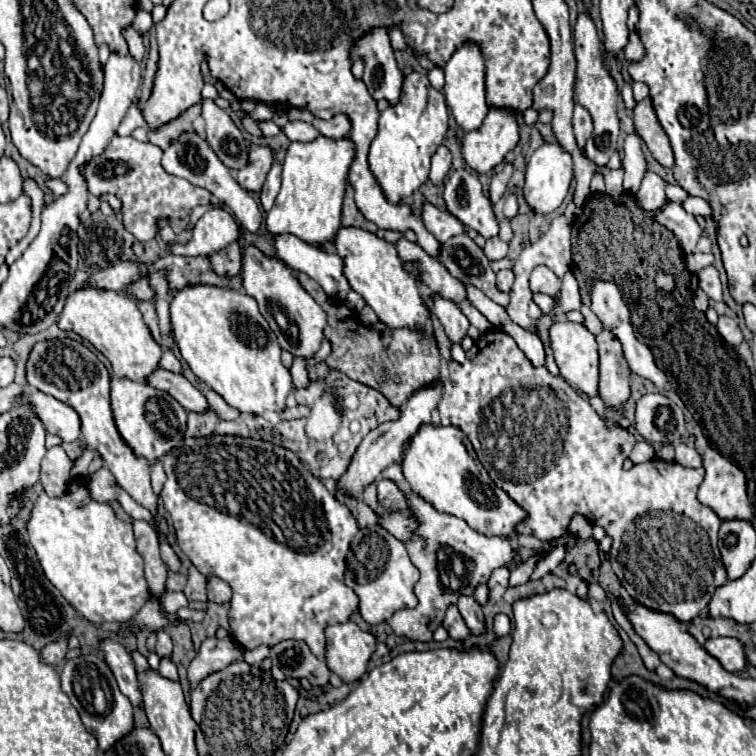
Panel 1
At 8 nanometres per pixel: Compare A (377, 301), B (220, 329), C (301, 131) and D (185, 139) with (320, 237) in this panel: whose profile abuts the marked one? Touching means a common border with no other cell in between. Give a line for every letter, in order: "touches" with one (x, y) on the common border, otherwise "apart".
A: touches (336, 236)
B: apart
C: touches (307, 141)
D: touches (262, 221)

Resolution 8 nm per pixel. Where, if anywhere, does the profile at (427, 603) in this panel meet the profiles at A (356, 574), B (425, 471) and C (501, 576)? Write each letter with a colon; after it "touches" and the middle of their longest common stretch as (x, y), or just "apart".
A: touches (413, 587)
B: touches (458, 517)
C: touches (493, 571)

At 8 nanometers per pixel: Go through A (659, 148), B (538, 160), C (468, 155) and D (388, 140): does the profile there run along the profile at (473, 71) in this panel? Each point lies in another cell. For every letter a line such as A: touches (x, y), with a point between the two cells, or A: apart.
A: apart
B: apart
C: touches (481, 123)
D: touches (446, 104)

